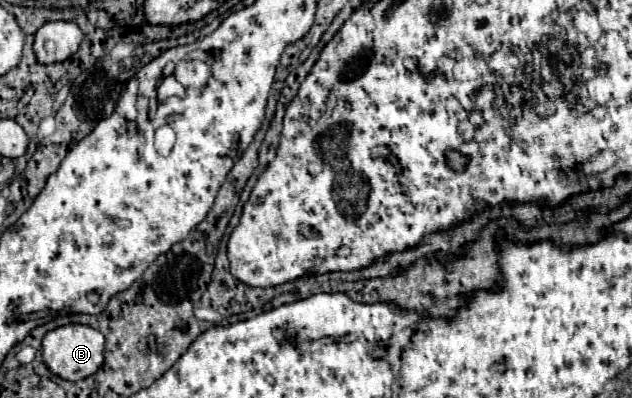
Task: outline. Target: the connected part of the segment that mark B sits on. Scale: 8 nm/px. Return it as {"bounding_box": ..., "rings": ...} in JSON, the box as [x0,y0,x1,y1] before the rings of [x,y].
{"bounding_box":[43,325,105,381],"rings":[[[65,325],[55,331],[49,331],[43,337],[43,361],[51,373],[67,381],[81,381],[93,375],[105,361],[105,337],[87,325]]]}

